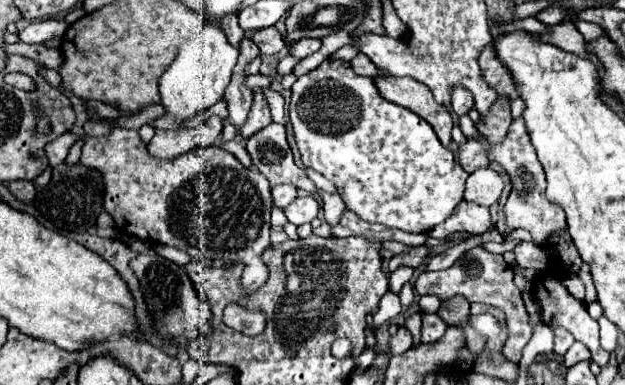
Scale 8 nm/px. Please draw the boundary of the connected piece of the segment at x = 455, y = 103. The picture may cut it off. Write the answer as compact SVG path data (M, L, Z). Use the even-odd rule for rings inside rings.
M454 86L454 94L452 94L452 98L450 98L452 110L454 110L458 116L462 116L462 114L468 114L468 112L470 112L472 104L474 104L474 98L472 98L470 90L462 90L462 86Z

